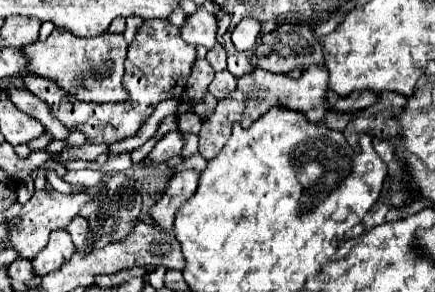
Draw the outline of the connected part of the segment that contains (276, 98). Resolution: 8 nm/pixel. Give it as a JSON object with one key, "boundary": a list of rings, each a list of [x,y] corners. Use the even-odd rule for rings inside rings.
{"boundary":[[[313,65],[313,67],[305,69],[299,79],[293,79],[289,75],[273,75],[271,71],[255,69],[253,73],[237,79],[237,91],[229,97],[219,99],[215,113],[203,121],[203,127],[199,131],[199,153],[207,161],[215,159],[219,155],[219,151],[223,149],[223,145],[227,143],[235,121],[241,123],[243,127],[249,127],[255,119],[259,119],[259,115],[269,111],[273,105],[301,111],[301,113],[305,113],[305,117],[309,121],[321,121],[325,117],[325,113],[329,111],[327,93],[329,93],[329,71],[325,65]]]}

